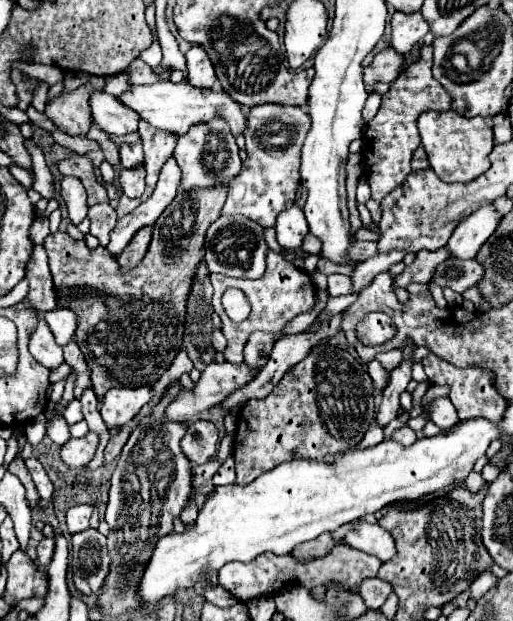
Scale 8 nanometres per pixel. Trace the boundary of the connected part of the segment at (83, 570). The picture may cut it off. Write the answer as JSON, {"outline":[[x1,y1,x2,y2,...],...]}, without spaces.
{"outline":[[85,530,71,538,71,572,73,584,83,596,97,594,109,572,109,550,99,530]]}

